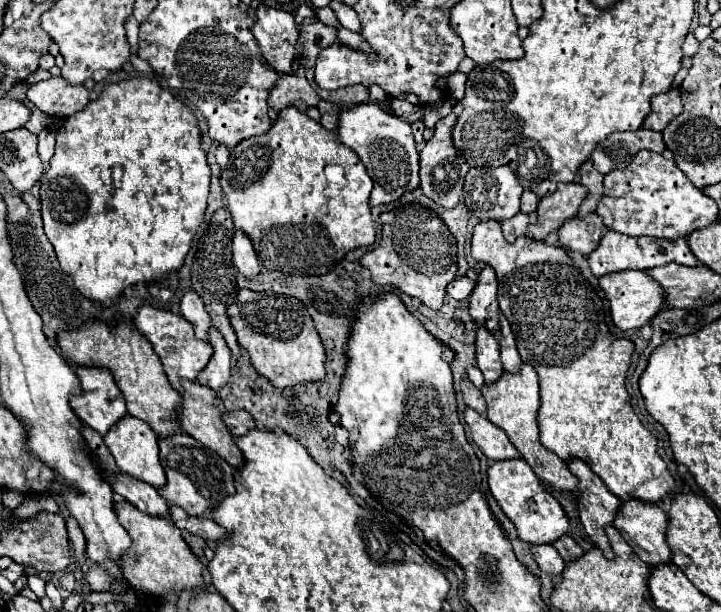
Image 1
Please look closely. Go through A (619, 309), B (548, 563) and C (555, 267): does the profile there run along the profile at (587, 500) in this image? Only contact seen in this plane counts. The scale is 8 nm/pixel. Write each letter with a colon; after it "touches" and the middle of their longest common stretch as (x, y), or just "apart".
A: apart
B: apart
C: touches (598, 477)

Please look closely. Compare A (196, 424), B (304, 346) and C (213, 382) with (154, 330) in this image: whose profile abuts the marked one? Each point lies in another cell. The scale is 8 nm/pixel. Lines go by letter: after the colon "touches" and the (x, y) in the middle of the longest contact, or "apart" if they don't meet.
A: touches (185, 380)
B: apart
C: touches (209, 361)

